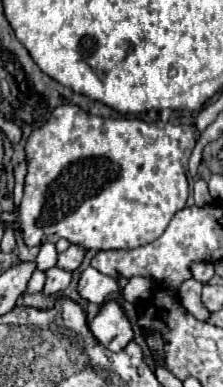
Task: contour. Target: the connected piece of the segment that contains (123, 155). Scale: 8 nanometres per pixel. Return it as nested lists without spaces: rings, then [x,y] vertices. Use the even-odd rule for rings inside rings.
[[[76,104],[54,108],[48,122],[34,130],[26,144],[28,176],[18,208],[24,244],[42,246],[66,238],[72,244],[98,252],[138,248],[156,240],[170,224],[170,218],[186,206],[186,168],[196,140],[198,132],[194,126],[174,126],[170,122],[146,124],[138,118],[102,118],[82,112]]]

